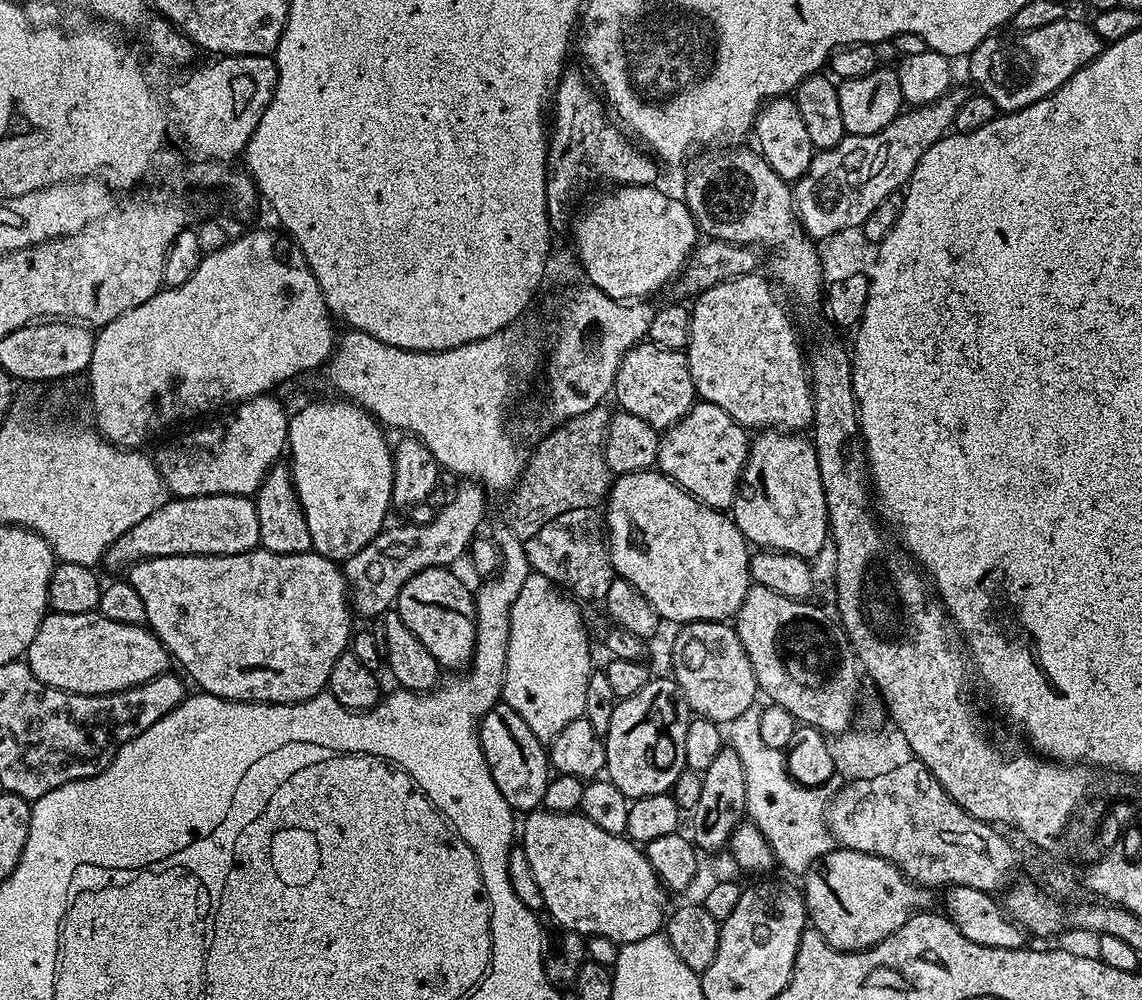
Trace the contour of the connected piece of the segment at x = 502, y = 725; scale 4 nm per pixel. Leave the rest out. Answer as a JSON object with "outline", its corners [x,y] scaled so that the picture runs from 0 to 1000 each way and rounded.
{"outline":[[[440,702],[432,706],[419,721],[419,727],[426,766],[429,766],[433,786],[440,790],[440,798],[443,798],[445,805],[455,814],[472,809],[475,805],[476,795],[482,781],[482,765],[477,741],[468,736],[468,731],[464,730],[454,711]]]}

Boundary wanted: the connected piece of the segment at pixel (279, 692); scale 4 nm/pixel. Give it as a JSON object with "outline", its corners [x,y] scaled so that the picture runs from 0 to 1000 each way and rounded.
{"outline":[[[227,546],[219,552],[201,554],[201,556],[136,556],[130,560],[122,560],[111,569],[112,583],[121,590],[124,602],[128,606],[128,624],[138,637],[148,657],[154,660],[168,675],[173,689],[183,692],[185,696],[199,700],[219,700],[229,704],[260,704],[281,695],[287,687],[289,670],[292,670],[292,662],[306,647],[310,635],[308,620],[310,613],[306,607],[306,589],[302,579],[301,569],[295,561],[285,558],[278,552],[264,554],[243,554],[234,552]]]}

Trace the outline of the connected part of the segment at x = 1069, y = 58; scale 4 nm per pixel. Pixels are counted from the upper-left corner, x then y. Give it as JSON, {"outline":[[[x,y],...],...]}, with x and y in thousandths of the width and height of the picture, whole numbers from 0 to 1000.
{"outline":[[[933,18],[912,26],[912,30],[891,31],[890,36],[864,36],[847,57],[848,76],[856,84],[857,95],[867,98],[877,113],[891,112],[926,90],[947,66],[958,62],[968,44],[955,26]]]}

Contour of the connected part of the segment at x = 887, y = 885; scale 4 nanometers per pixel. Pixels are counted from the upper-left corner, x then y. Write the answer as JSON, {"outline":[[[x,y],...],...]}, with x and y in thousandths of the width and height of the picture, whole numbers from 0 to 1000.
{"outline":[[[735,846],[729,847],[728,852],[714,860],[707,872],[703,873],[702,880],[704,905],[708,908],[710,927],[715,928],[724,944],[736,952],[751,952],[755,948],[764,948],[772,942],[778,934],[785,932],[806,905],[815,905],[813,903],[817,896],[815,891],[806,891],[798,880],[794,880],[786,870],[786,866],[776,858]]]}

